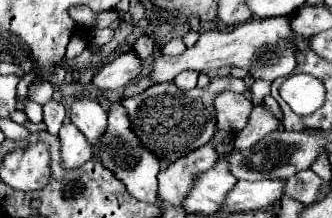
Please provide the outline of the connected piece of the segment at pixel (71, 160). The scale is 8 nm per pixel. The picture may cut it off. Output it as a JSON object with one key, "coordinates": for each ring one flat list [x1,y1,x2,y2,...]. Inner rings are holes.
{"coordinates":[[72,123,60,127,60,157,62,157,62,167,66,171,78,169,84,165,88,159,92,159,92,147,88,145,86,137,80,133,80,129]]}

